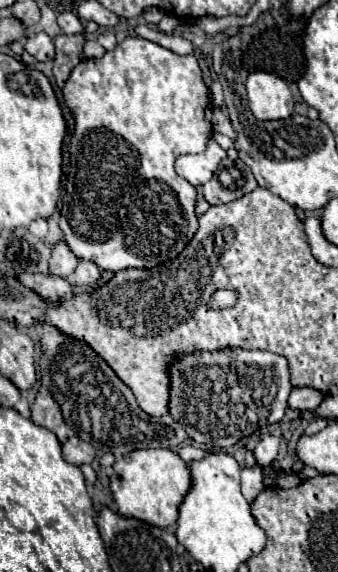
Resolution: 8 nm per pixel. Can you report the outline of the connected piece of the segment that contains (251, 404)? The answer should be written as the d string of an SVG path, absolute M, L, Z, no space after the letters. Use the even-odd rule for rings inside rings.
M222 349L214 353L206 351L192 351L178 355L168 365L168 379L170 379L170 399L168 399L168 413L174 421L178 421L188 437L198 445L212 445L218 447L232 447L240 439L252 435L264 425L278 423L286 409L288 409L288 395L292 393L290 383L290 369L288 359L270 351L248 351L248 349Z

